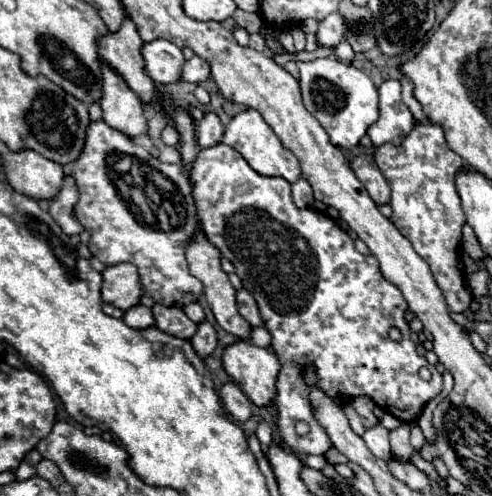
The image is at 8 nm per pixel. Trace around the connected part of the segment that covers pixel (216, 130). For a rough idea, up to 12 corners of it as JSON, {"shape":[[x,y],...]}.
{"shape":[[215,113],[199,121],[197,143],[201,149],[221,143],[223,125]]}

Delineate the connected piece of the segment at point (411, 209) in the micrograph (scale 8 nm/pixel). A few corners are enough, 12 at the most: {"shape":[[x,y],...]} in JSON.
{"shape":[[441,125],[387,149],[391,221],[429,263],[453,313],[473,299],[459,265],[455,177]]}

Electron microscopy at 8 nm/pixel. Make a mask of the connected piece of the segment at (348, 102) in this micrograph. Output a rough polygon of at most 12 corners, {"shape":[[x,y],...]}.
{"shape":[[339,59],[299,61],[305,107],[351,149],[379,117],[371,77]]}

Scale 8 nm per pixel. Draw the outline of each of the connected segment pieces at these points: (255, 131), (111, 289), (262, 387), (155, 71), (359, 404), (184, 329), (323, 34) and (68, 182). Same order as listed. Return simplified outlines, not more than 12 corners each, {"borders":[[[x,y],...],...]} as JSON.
{"borders":[[[255,109],[233,117],[223,143],[261,175],[295,183],[297,157]],[[111,265],[103,275],[101,295],[123,311],[139,303],[137,269]],[[241,339],[223,351],[231,379],[257,407],[275,407],[281,363]],[[171,41],[143,45],[147,73],[157,83],[181,81],[183,51]],[[353,397],[349,403],[367,429],[379,423],[369,397]],[[153,307],[157,327],[191,339],[197,325],[177,307]],[[331,13],[319,23],[321,47],[335,47],[345,35],[345,17]],[[67,175],[63,189],[49,203],[51,217],[63,233],[81,233],[73,209],[75,179]]]}

